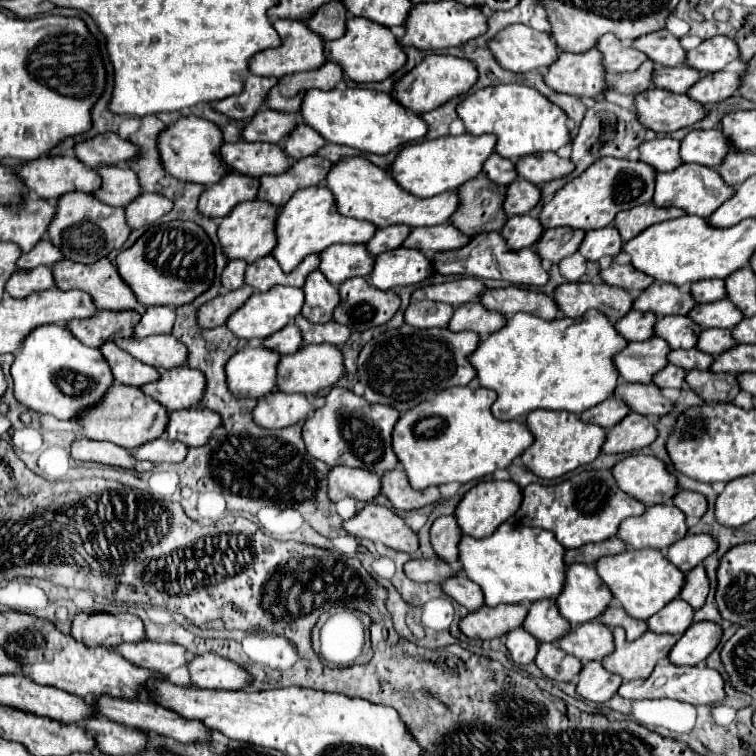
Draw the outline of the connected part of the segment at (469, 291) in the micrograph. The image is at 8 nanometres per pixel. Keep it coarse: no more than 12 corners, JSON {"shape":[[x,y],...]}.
{"shape":[[477,278],[421,286],[411,298],[459,304],[477,300]]}

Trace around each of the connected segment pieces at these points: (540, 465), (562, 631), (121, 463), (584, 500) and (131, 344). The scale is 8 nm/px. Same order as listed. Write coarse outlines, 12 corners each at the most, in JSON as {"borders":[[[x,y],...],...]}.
{"borders":[[[529,412],[521,460],[559,478],[597,458],[605,428],[569,412]],[[553,600],[529,606],[523,628],[555,642],[571,626]],[[81,438],[71,444],[77,462],[99,462],[145,472],[151,462],[137,462],[117,444]],[[609,470],[525,486],[515,520],[565,548],[615,536],[645,506]],[[175,336],[115,340],[149,366],[183,366],[187,348]]]}

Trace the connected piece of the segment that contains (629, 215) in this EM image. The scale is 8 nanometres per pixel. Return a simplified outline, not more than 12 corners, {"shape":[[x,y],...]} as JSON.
{"shape":[[653,204],[617,214],[613,228],[627,242],[651,224],[669,220]]}

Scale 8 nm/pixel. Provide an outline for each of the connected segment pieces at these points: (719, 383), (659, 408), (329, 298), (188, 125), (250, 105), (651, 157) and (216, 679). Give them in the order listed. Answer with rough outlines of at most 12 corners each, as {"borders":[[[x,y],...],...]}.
{"borders":[[[689,370],[685,382],[705,402],[739,392],[733,374]],[[617,384],[631,412],[655,418],[671,410],[655,384]],[[317,270],[307,276],[301,316],[329,322],[337,288]],[[197,116],[157,134],[177,180],[213,184],[227,166],[221,130]],[[249,74],[237,96],[211,106],[233,120],[247,122],[277,78]],[[649,140],[639,146],[639,160],[657,172],[683,164],[679,140]],[[217,654],[189,662],[191,682],[209,690],[243,690],[253,676]]]}

